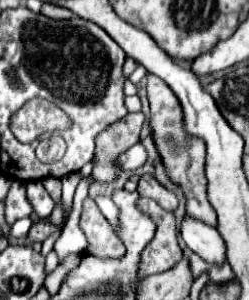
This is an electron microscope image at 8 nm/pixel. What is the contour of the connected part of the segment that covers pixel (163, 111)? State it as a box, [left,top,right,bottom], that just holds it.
[147,76,217,226]

